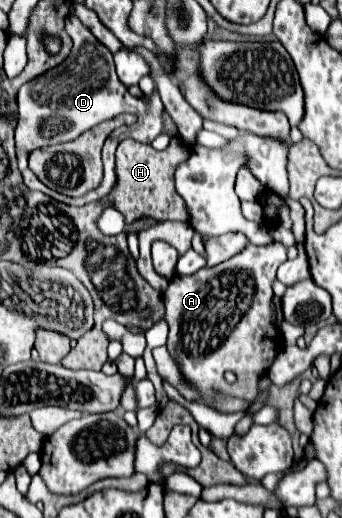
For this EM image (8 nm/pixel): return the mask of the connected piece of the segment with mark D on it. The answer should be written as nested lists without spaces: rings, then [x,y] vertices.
[[[76,16],[66,18],[66,32],[74,42],[70,56],[56,68],[26,82],[18,92],[16,156],[20,170],[28,168],[28,156],[36,148],[70,142],[118,114],[138,114],[138,98],[130,96],[128,88],[118,80],[112,52]]]

